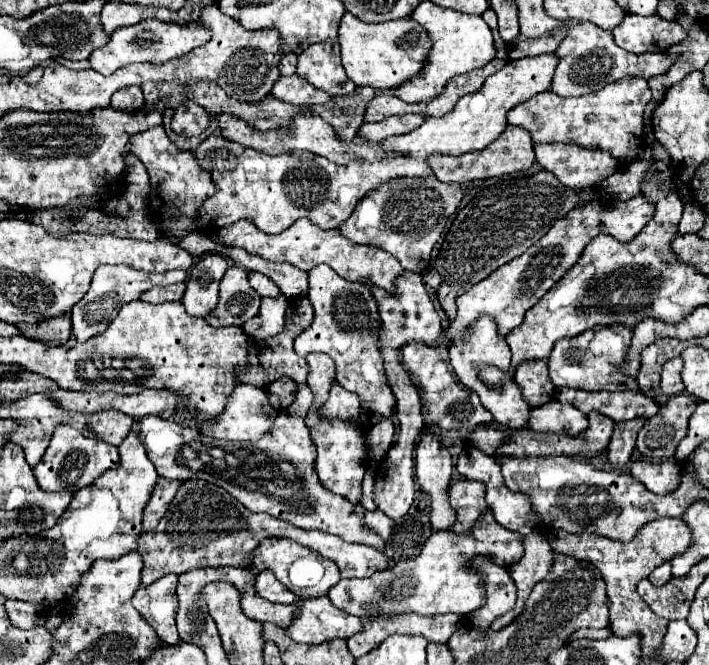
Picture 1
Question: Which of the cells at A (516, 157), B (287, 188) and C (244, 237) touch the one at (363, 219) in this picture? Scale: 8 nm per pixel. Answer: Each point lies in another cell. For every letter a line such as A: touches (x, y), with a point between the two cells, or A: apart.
A: touches (447, 182)
B: touches (379, 186)
C: touches (371, 245)

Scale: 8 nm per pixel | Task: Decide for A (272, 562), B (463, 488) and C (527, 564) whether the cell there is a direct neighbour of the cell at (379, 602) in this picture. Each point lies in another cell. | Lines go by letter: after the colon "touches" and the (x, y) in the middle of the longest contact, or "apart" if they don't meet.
A: touches (332, 586)
B: touches (472, 525)
C: touches (522, 555)

